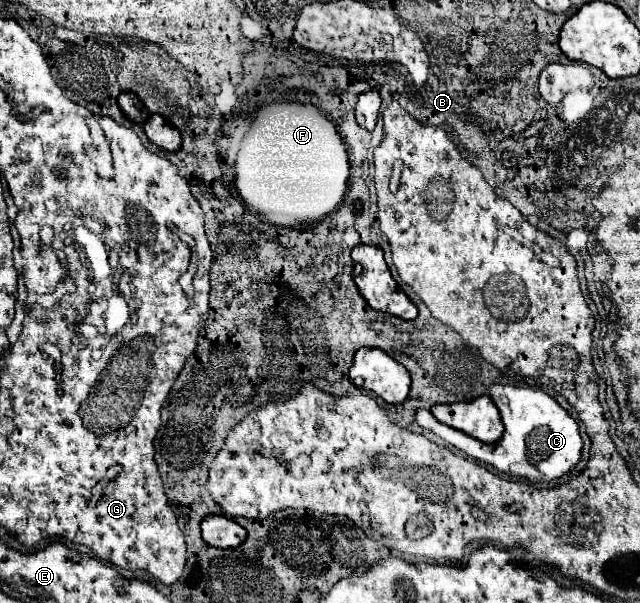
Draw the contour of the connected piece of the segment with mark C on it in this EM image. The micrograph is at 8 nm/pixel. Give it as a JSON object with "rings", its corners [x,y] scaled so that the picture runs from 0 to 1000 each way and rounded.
{"rings":[[[770,638],[764,645],[764,655],[777,675],[783,675],[783,692],[789,701],[786,725],[770,735],[758,738],[752,731],[739,731],[739,725],[727,725],[727,718],[714,718],[711,711],[702,711],[698,705],[689,705],[670,678],[652,682],[652,701],[673,715],[677,721],[689,725],[695,735],[708,738],[711,745],[723,748],[730,758],[761,768],[792,788],[811,788],[808,771],[820,771],[823,778],[836,778],[839,791],[852,801],[870,798],[892,784],[902,768],[908,765],[908,741],[911,728],[905,721],[905,705],[898,695],[877,675],[870,665],[855,655],[845,645],[830,642],[802,642],[802,638]]]}

